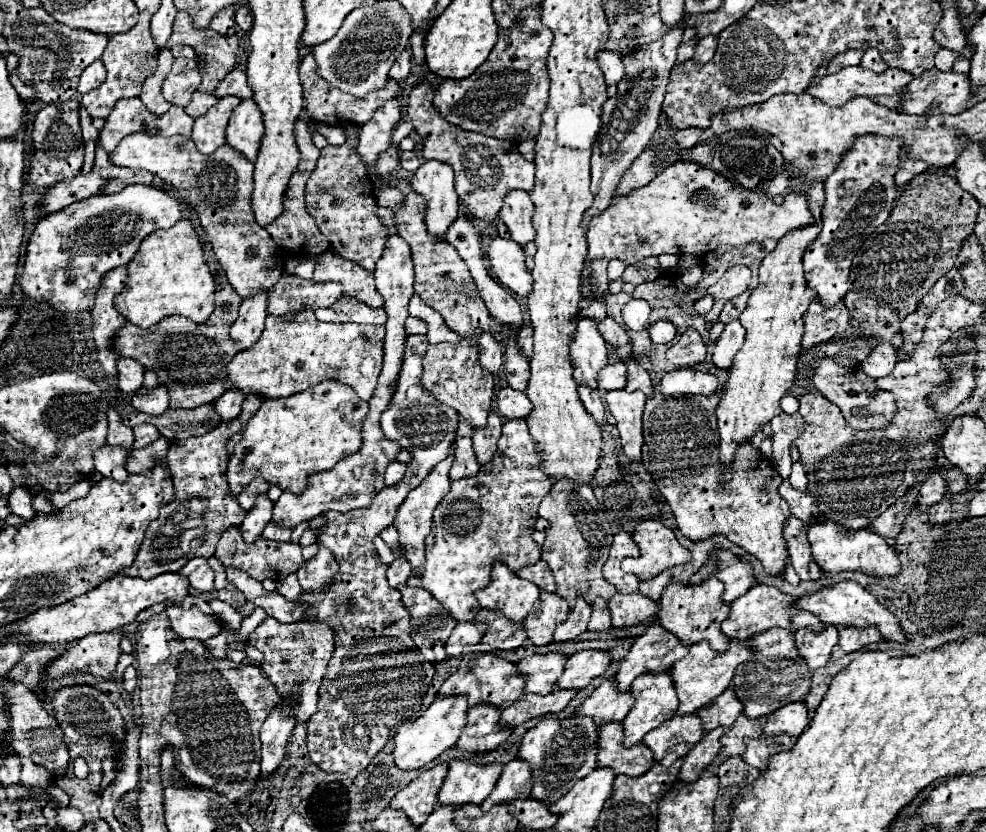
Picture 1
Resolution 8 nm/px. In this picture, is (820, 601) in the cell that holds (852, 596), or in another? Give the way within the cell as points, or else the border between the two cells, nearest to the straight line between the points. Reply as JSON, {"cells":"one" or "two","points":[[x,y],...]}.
{"cells":"one","points":[[837,599]]}

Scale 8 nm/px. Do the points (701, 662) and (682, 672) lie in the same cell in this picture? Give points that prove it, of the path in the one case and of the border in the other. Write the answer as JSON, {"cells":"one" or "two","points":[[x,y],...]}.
{"cells":"one","points":[[691,664]]}

